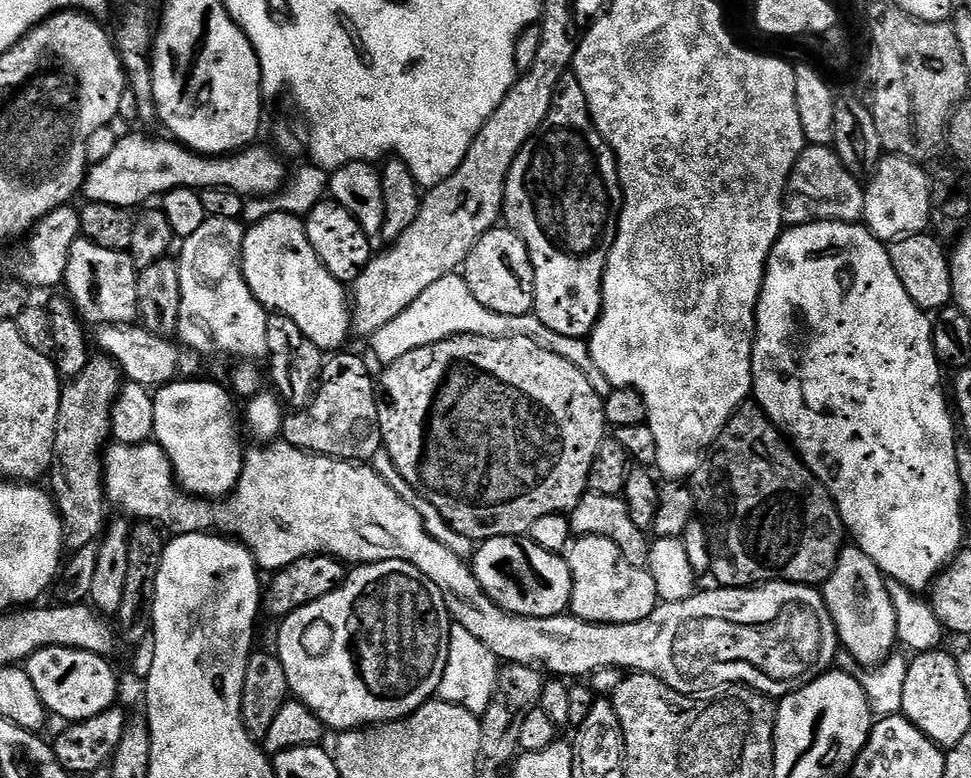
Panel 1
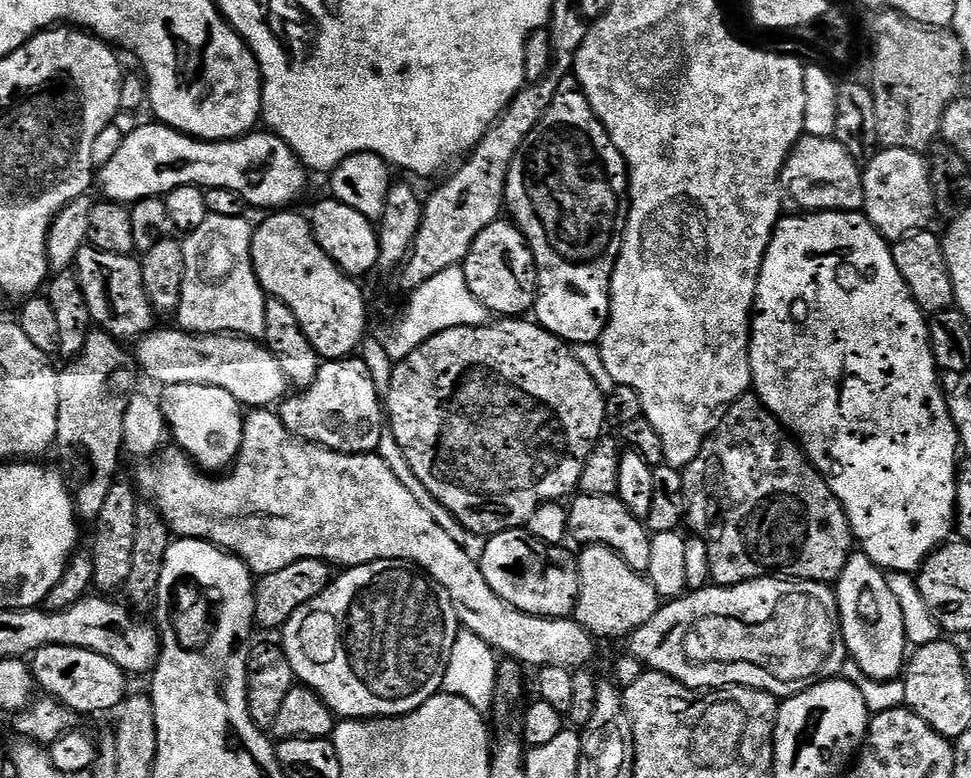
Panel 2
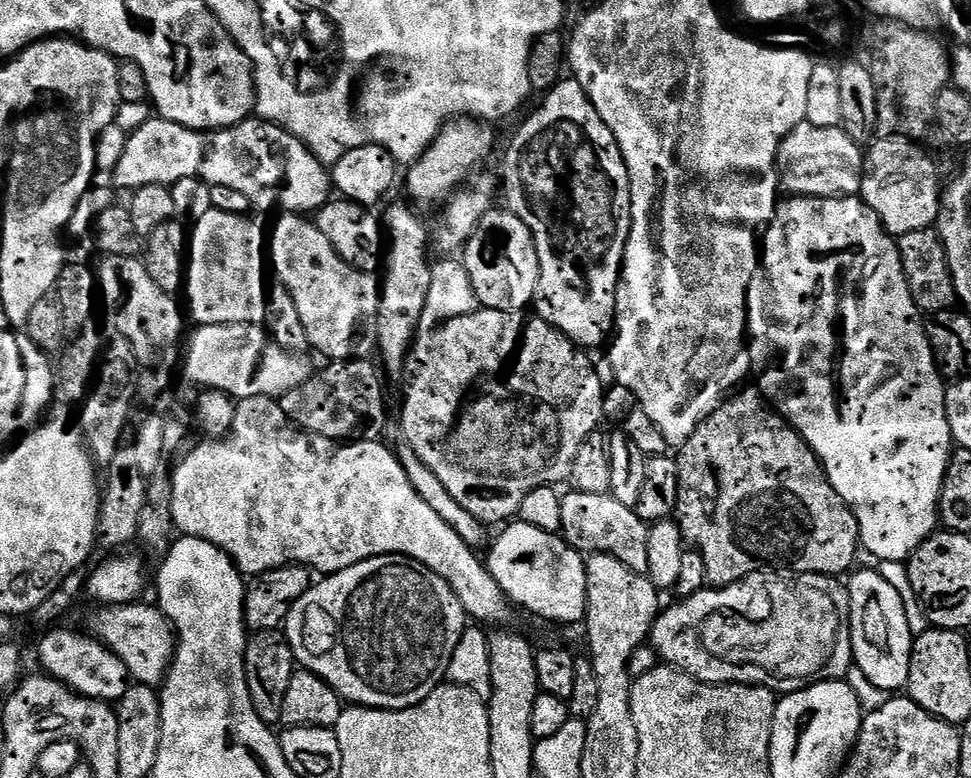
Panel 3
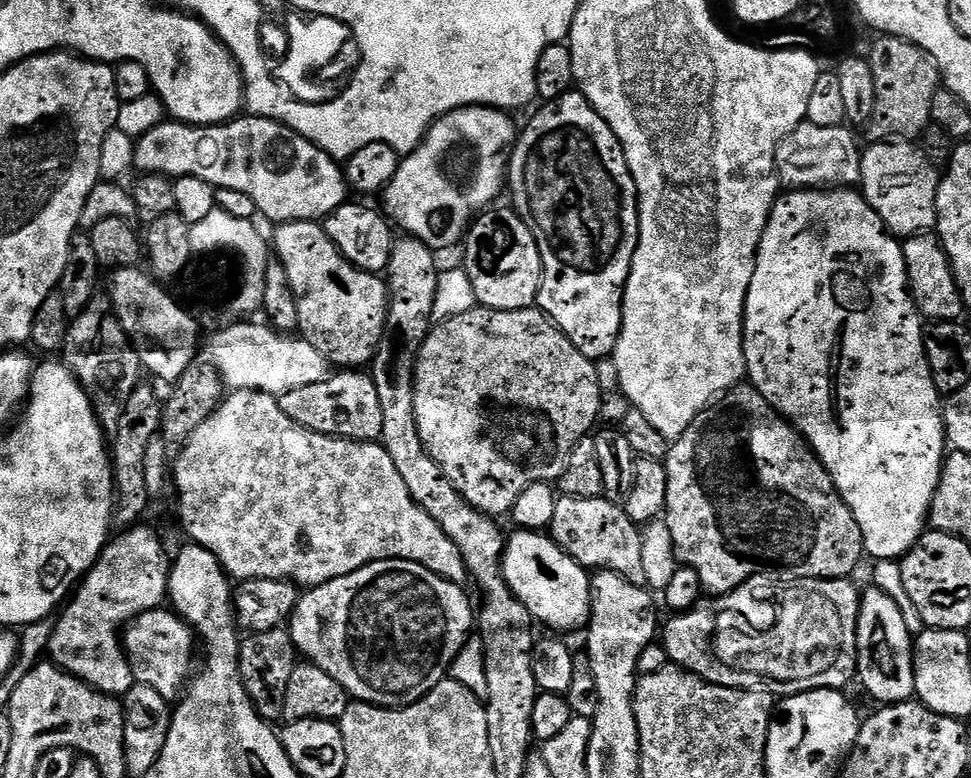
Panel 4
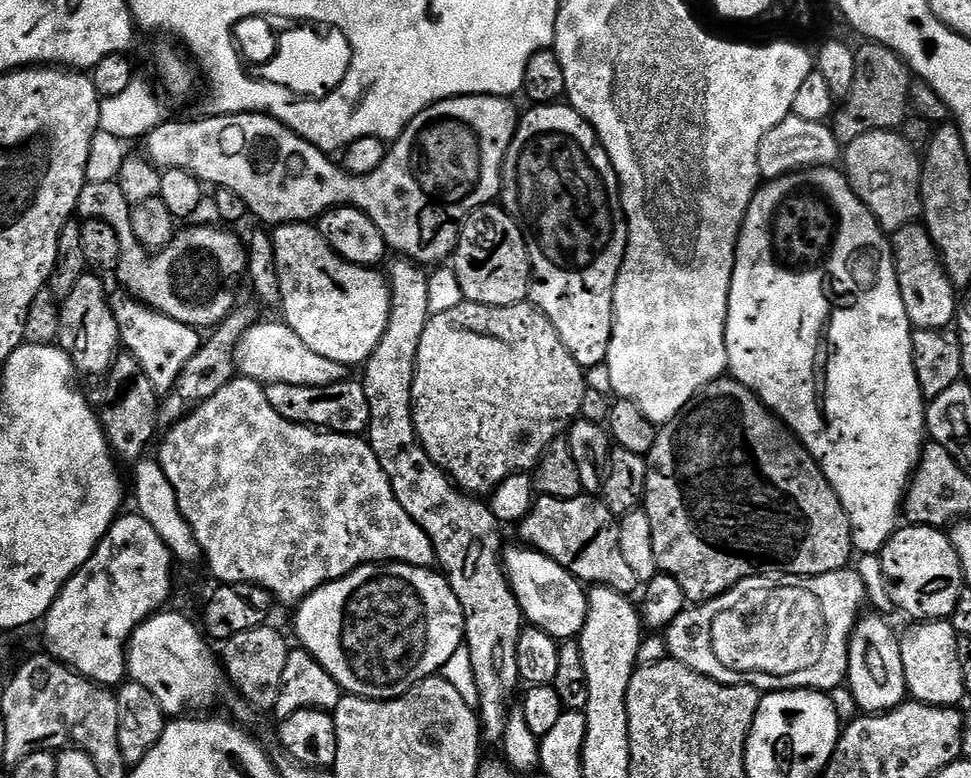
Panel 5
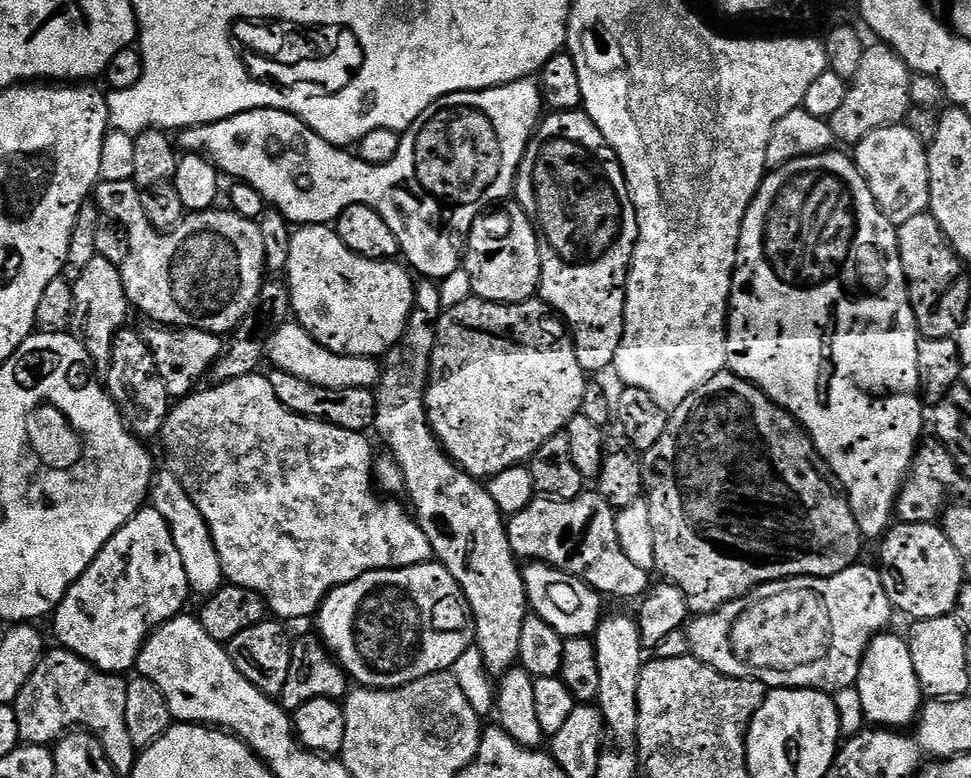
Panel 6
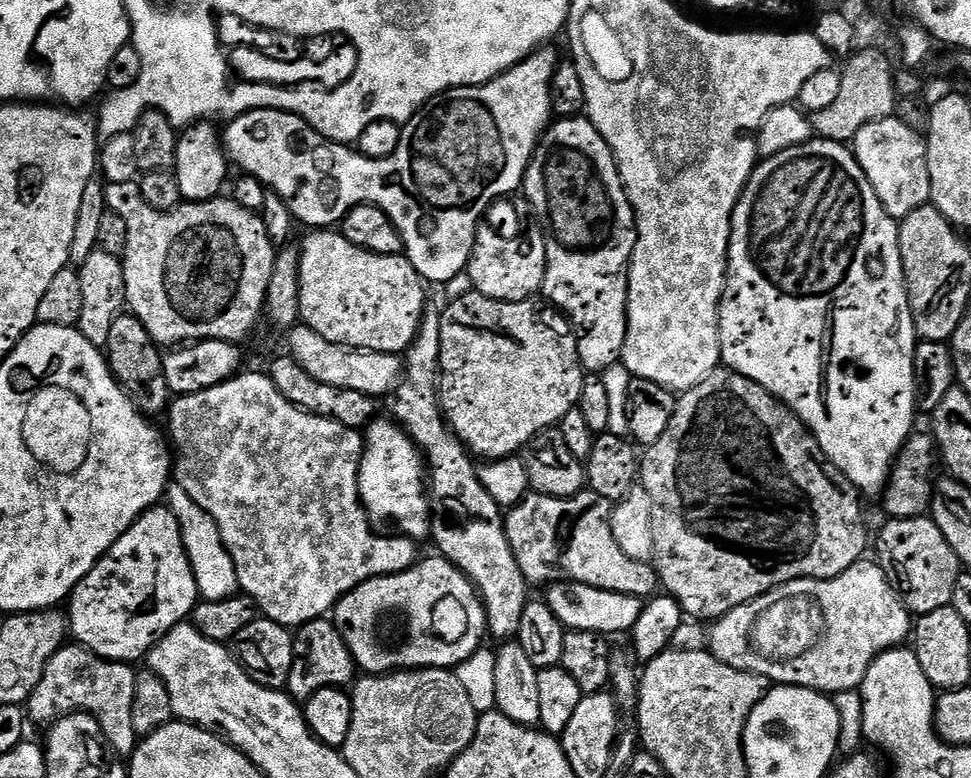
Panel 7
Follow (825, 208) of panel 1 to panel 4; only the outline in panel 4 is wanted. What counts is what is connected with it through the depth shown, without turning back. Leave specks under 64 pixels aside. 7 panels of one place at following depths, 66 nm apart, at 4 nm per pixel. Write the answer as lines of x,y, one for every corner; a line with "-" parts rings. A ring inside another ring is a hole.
801,122
776,146
775,175
788,190
823,189
825,186
856,186
860,180
862,152
856,149
853,129
848,126
818,126

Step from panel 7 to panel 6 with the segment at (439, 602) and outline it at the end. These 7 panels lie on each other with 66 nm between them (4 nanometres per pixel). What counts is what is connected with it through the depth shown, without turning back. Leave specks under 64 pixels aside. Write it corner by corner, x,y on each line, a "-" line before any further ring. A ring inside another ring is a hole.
429,562
410,566
409,568
387,568
377,572
367,572
359,576
354,582
343,584
334,589
324,603
320,605
318,621
320,620
320,629
318,635
324,641
329,652
338,661
341,668
348,673
349,677
357,685
366,688
401,688
403,684
414,682
418,678
426,678
435,672
447,672
452,670
455,663
466,654
468,648
473,647
476,628
472,623
472,611
466,602
466,594
461,590
460,585
455,578
444,569
444,565
439,562

